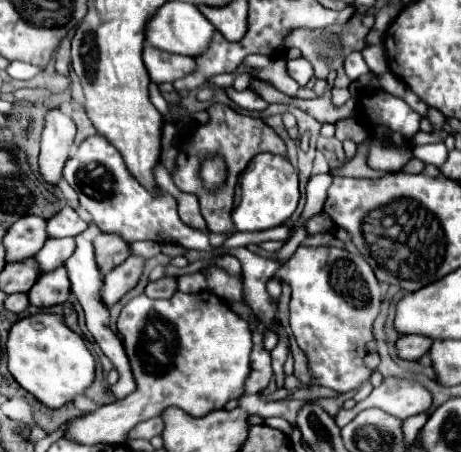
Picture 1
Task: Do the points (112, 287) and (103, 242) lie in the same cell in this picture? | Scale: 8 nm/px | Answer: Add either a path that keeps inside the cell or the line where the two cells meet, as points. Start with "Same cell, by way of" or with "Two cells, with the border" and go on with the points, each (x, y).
Two cells, with the border (104, 275), (107, 275), (109, 272), (111, 272), (111, 270), (117, 268), (117, 266), (119, 264), (122, 264), (130, 255)

